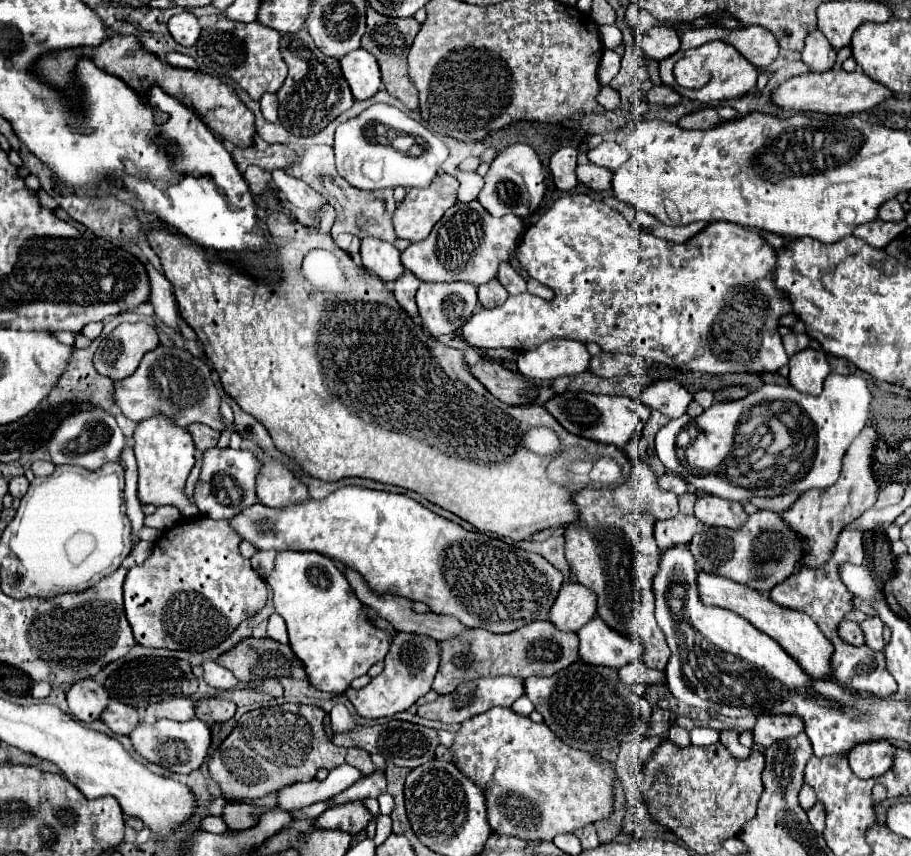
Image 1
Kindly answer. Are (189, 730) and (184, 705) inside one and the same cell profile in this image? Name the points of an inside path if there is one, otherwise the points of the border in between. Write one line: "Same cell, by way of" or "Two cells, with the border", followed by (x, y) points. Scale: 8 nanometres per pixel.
Two cells, with the border (142, 721), (145, 724), (154, 724), (156, 721), (162, 719), (171, 719), (175, 722), (184, 722), (190, 721), (190, 719), (195, 718)

